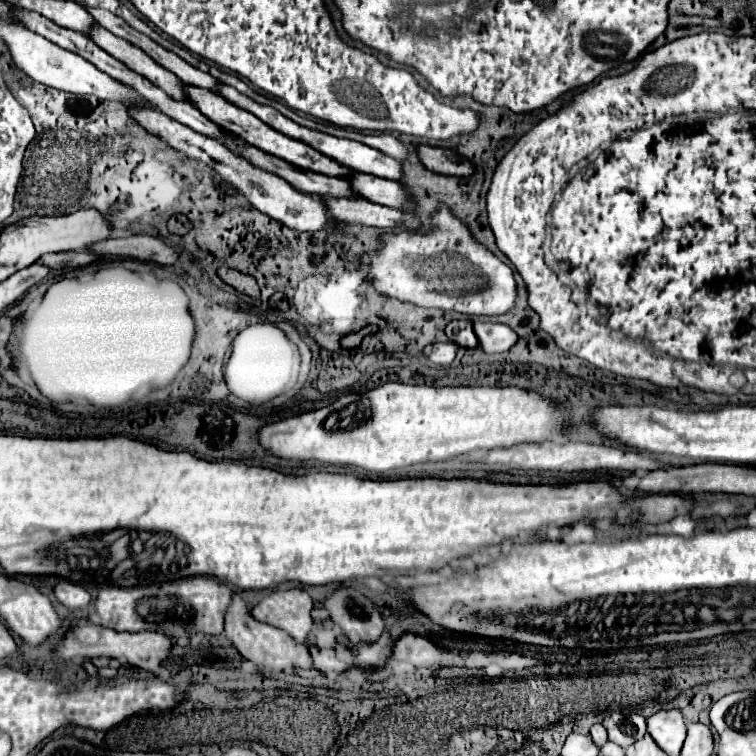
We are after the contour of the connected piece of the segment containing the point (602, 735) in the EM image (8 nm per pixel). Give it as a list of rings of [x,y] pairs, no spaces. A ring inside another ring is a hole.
[[[594,724],[594,726],[590,728],[590,736],[592,736],[592,740],[594,740],[594,744],[596,744],[598,748],[602,748],[602,746],[608,742],[608,732],[606,732],[606,728],[604,728],[602,724]]]

